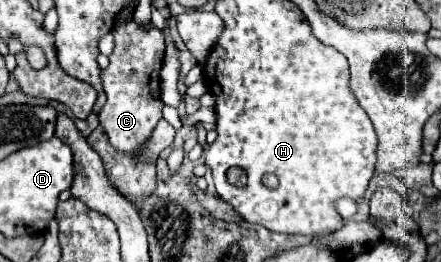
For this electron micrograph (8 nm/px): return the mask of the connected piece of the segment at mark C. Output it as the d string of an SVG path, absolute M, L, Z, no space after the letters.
M135 21L117 25L113 29L115 49L109 55L109 67L101 71L101 85L107 95L107 103L99 113L99 123L121 153L137 151L153 133L161 119L161 95L159 95L159 71L165 55L165 35L153 23L147 27Z

